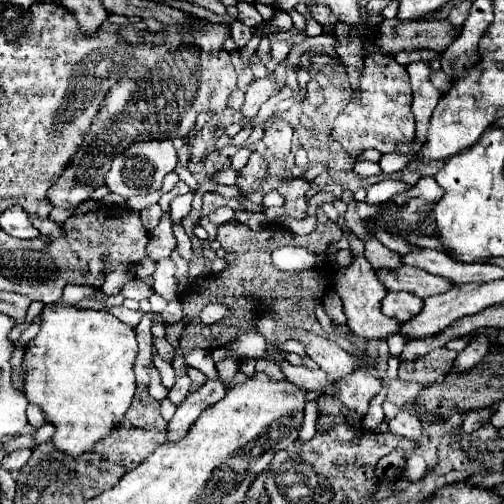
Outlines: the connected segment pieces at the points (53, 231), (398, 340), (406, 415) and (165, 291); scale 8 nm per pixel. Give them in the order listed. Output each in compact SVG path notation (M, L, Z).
M30 216L30 222L32 222L32 226L34 226L42 236L52 236L52 238L60 236L60 224L52 222L50 218L40 220L38 216Z
M394 333L387 337L390 357L400 356L403 351L405 340L400 333Z
M402 408L400 414L390 420L390 432L394 436L402 436L402 438L408 438L408 440L414 440L416 444L420 444L420 436L422 436L420 418L412 416L410 408Z
M162 258L158 262L156 274L154 274L154 290L156 290L156 294L160 294L166 300L174 300L176 298L174 264L170 262L170 258Z

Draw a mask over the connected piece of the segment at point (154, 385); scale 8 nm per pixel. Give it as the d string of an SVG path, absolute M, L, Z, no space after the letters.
M150 368L150 394L152 394L154 398L162 400L162 398L166 398L166 388L162 386L160 376L158 376L154 370L156 370L156 368Z

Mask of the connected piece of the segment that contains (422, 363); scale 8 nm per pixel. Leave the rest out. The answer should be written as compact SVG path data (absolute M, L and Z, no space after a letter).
M448 348L432 350L424 360L416 360L416 364L400 364L398 378L406 382L418 382L422 386L430 386L438 380L442 380L446 374L450 374L452 360L456 358L456 352Z

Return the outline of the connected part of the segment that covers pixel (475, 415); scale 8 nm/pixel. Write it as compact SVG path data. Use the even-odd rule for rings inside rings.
M486 408L486 410L472 410L472 412L468 412L464 416L464 420L460 424L460 430L470 434L470 432L474 432L474 428L480 428L484 422L488 422L490 416L492 416L490 408Z

